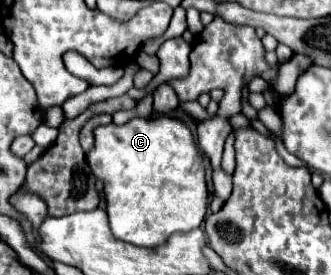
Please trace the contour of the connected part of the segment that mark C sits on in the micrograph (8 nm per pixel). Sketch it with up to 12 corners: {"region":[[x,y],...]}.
{"region":[[190,127],[94,131],[86,153],[116,239],[160,247],[204,221]]}

